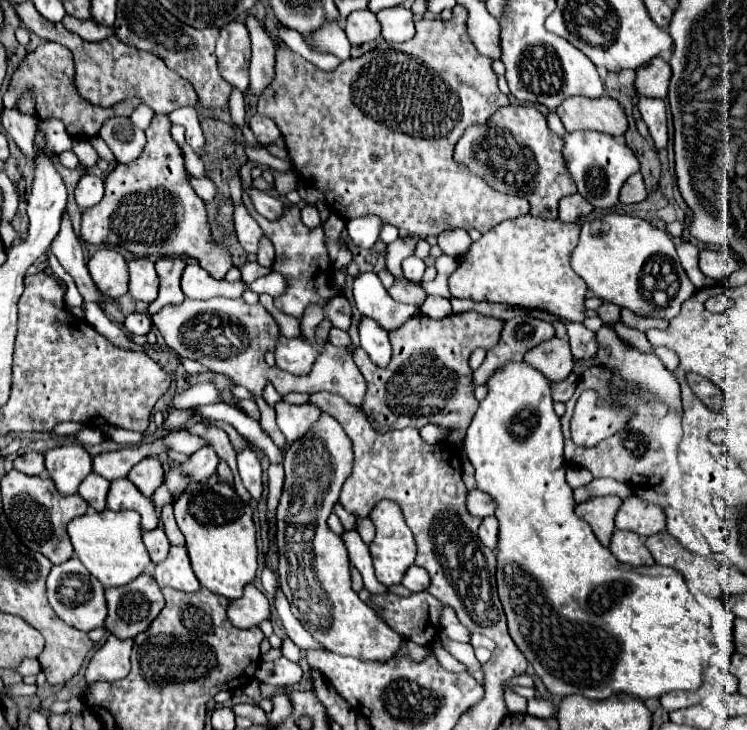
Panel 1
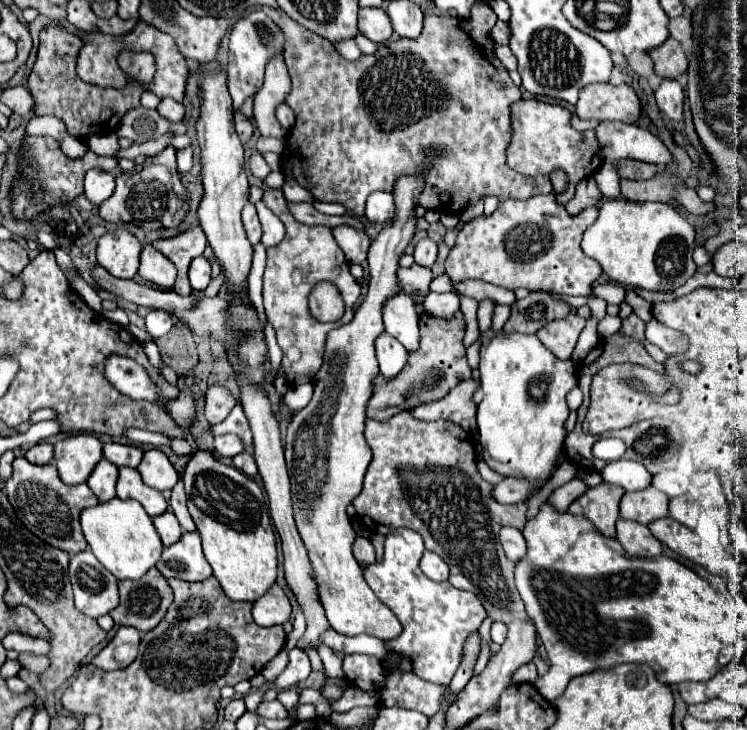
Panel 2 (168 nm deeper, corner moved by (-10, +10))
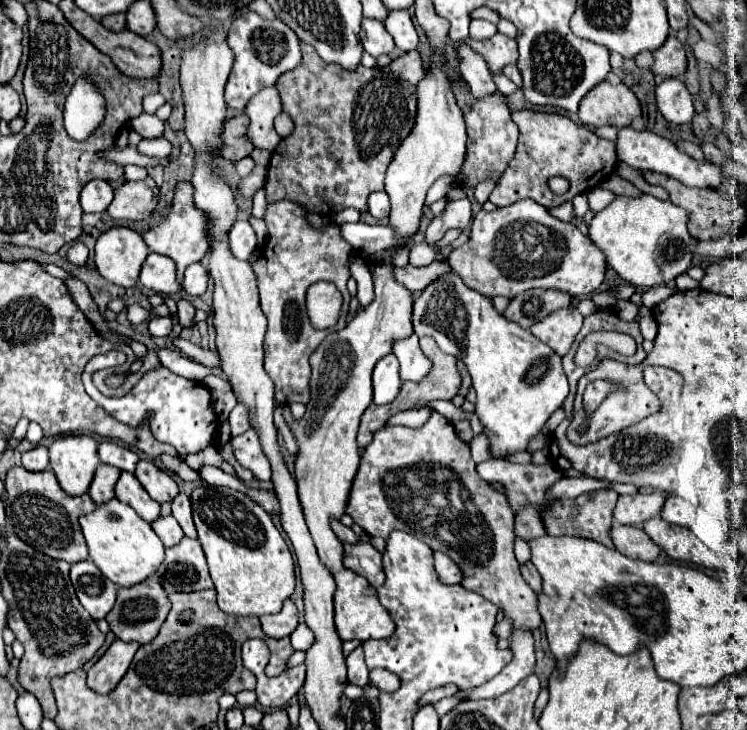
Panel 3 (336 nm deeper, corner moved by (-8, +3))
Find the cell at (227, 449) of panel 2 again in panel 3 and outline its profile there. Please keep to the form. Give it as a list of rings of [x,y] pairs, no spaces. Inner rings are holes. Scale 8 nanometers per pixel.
[[[252,428],[236,438],[232,438],[232,446],[234,446],[234,454],[238,458],[238,462],[248,468],[258,480],[268,482],[272,476],[270,470],[270,460],[266,458],[262,444],[256,436],[256,432],[252,432]]]

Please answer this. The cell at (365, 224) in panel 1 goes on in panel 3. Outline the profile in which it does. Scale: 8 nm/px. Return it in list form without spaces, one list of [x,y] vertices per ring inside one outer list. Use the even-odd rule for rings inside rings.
[[[372,192],[368,198],[368,210],[376,220],[386,220],[390,214],[390,200],[386,192]]]

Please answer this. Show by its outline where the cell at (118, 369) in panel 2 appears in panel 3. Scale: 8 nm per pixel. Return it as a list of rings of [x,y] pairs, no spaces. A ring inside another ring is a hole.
[[[112,350],[112,352],[106,352],[106,354],[94,356],[86,364],[86,368],[82,372],[82,384],[88,392],[88,396],[100,408],[104,408],[112,418],[120,420],[122,424],[126,424],[130,428],[140,428],[142,422],[144,422],[144,414],[152,412],[152,418],[148,422],[148,428],[150,428],[152,436],[158,442],[166,442],[166,444],[174,446],[176,452],[178,452],[178,460],[184,460],[188,454],[198,454],[206,446],[214,444],[214,440],[218,438],[220,420],[216,416],[210,390],[198,380],[188,380],[188,378],[182,378],[182,376],[170,372],[164,366],[156,366],[142,376],[140,382],[134,386],[134,390],[130,394],[126,394],[122,398],[102,396],[96,390],[96,386],[92,384],[92,372],[96,372],[100,368],[110,368],[110,364],[124,364],[124,360],[126,360],[124,352]]]

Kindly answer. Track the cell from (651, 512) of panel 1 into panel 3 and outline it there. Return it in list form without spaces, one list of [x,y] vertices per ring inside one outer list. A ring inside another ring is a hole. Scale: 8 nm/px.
[[[638,492],[636,496],[618,496],[613,512],[614,522],[619,525],[640,526],[644,520],[660,514],[664,500],[666,496],[662,496],[660,492]]]

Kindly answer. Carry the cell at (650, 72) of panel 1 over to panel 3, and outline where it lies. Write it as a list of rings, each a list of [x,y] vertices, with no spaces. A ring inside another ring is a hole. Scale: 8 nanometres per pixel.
[[[670,34],[668,40],[652,54],[654,54],[654,64],[652,64],[654,74],[660,74],[664,78],[674,78],[686,72],[686,50],[676,36]]]

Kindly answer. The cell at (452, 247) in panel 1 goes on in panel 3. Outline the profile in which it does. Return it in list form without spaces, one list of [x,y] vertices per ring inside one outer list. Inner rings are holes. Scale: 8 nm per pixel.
[[[484,178],[484,180],[480,180],[480,182],[476,184],[476,190],[474,190],[476,200],[478,200],[480,204],[484,204],[484,202],[488,200],[488,196],[490,196],[490,192],[492,192],[494,186],[496,186],[496,180],[492,180],[492,178]]]

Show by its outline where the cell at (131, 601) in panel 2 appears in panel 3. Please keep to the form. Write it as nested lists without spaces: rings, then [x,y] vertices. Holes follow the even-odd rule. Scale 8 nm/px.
[[[148,578],[132,588],[118,590],[118,600],[116,600],[114,608],[108,612],[106,622],[110,624],[110,630],[116,634],[116,638],[120,638],[124,642],[148,644],[158,634],[168,612],[170,612],[170,600],[168,600],[166,592],[160,588],[156,578]]]

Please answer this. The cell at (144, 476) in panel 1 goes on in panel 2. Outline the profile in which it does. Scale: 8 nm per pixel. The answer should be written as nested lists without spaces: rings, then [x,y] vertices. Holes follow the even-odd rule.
[[[148,449],[138,465],[138,471],[144,483],[158,491],[168,491],[178,481],[178,473],[162,449]]]

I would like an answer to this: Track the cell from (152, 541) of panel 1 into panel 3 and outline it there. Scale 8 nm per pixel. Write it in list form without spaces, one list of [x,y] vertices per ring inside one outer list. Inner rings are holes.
[[[160,516],[158,520],[152,522],[152,528],[160,536],[160,540],[164,542],[166,548],[176,546],[184,538],[184,532],[174,516]]]

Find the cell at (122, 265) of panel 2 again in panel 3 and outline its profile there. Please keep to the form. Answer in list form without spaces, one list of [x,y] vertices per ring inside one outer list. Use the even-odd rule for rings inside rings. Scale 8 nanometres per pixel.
[[[114,226],[96,240],[94,260],[98,272],[122,288],[138,284],[140,268],[146,256],[148,246],[142,236],[126,226]]]

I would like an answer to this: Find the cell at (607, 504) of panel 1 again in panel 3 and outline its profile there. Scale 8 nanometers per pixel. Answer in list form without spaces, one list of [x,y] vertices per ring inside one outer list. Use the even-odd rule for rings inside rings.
[[[596,490],[582,494],[574,500],[550,500],[550,504],[544,506],[540,518],[544,522],[546,534],[550,536],[580,536],[580,538],[596,540],[606,548],[614,548],[610,540],[610,526],[612,526],[612,510],[616,500],[618,494],[614,490]]]

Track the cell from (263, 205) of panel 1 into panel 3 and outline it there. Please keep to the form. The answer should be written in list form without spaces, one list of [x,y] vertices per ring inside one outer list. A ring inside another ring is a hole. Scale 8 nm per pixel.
[[[356,222],[356,224],[344,224],[342,228],[342,236],[360,252],[364,254],[376,254],[382,250],[388,250],[392,244],[396,244],[396,232],[390,224],[364,224],[364,222]]]

